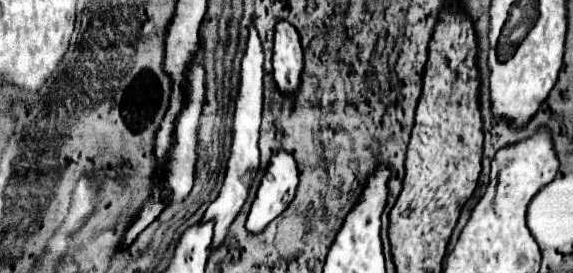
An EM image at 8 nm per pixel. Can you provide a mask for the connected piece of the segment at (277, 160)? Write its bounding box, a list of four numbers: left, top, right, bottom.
[247,150,297,232]

